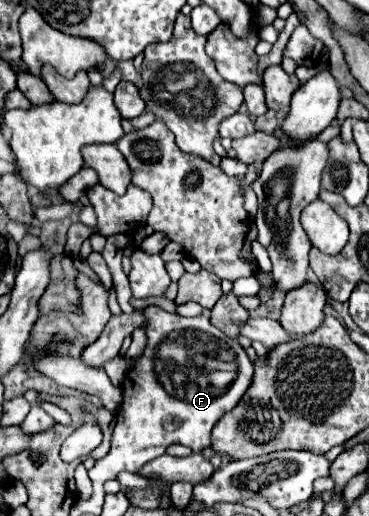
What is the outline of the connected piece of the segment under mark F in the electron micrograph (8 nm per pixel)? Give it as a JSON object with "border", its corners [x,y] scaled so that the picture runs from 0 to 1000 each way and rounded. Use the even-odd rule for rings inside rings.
{"border":[[[417,591],[385,607],[396,610],[401,645],[396,680],[331,742],[336,781],[309,828],[304,866],[293,882],[266,890],[238,913],[260,963],[276,963],[276,940],[293,928],[314,928],[331,913],[374,917],[385,901],[444,882],[466,859],[504,862],[526,878],[542,878],[569,862],[569,839],[585,816],[596,816],[618,793],[634,793],[650,769],[661,769],[661,758],[672,758],[672,746],[683,746],[688,711],[667,680],[640,657],[585,638],[564,610],[488,614]],[[526,672],[569,672],[569,707],[618,707],[618,723],[585,719],[558,727],[531,715],[526,703],[515,703]]]}

